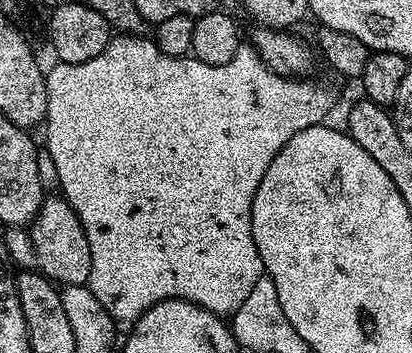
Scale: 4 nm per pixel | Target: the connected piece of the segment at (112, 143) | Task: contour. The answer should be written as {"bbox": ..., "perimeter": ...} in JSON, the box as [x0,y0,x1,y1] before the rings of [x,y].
{"bbox":[45,33,335,332],"perimeter":[[[116,33],[100,54],[93,56],[93,60],[85,60],[81,64],[56,61],[54,65],[45,74],[45,148],[53,156],[54,167],[57,168],[58,189],[77,212],[89,240],[91,271],[86,285],[90,286],[93,296],[101,300],[116,327],[123,332],[131,331],[139,317],[153,308],[153,304],[170,298],[184,298],[186,302],[197,304],[220,316],[234,314],[237,308],[241,308],[241,304],[245,304],[249,292],[253,292],[253,284],[264,277],[261,252],[257,252],[257,244],[253,244],[251,235],[251,205],[253,196],[257,196],[257,184],[261,184],[261,176],[265,176],[269,164],[273,164],[273,156],[277,156],[277,152],[281,152],[281,148],[285,148],[285,144],[289,144],[289,140],[293,140],[297,132],[328,121],[327,113],[335,102],[334,96],[315,82],[307,82],[309,80],[302,77],[287,77],[271,70],[251,44],[241,44],[237,48],[237,56],[233,56],[229,64],[210,66],[193,56],[165,55],[159,50],[157,42],[150,37],[147,39],[147,36],[138,34]]]}

